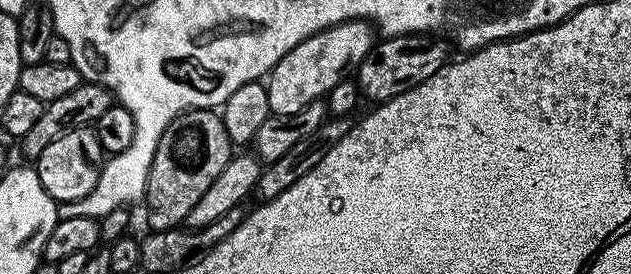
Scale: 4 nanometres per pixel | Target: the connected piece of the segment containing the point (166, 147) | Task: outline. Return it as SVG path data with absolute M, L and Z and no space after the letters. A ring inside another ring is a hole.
M191 108L173 119L163 130L151 170L143 204L149 207L149 228L162 232L168 228L180 228L186 223L191 210L207 194L211 182L223 174L223 166L235 154L235 145L229 140L220 115L208 108Z

